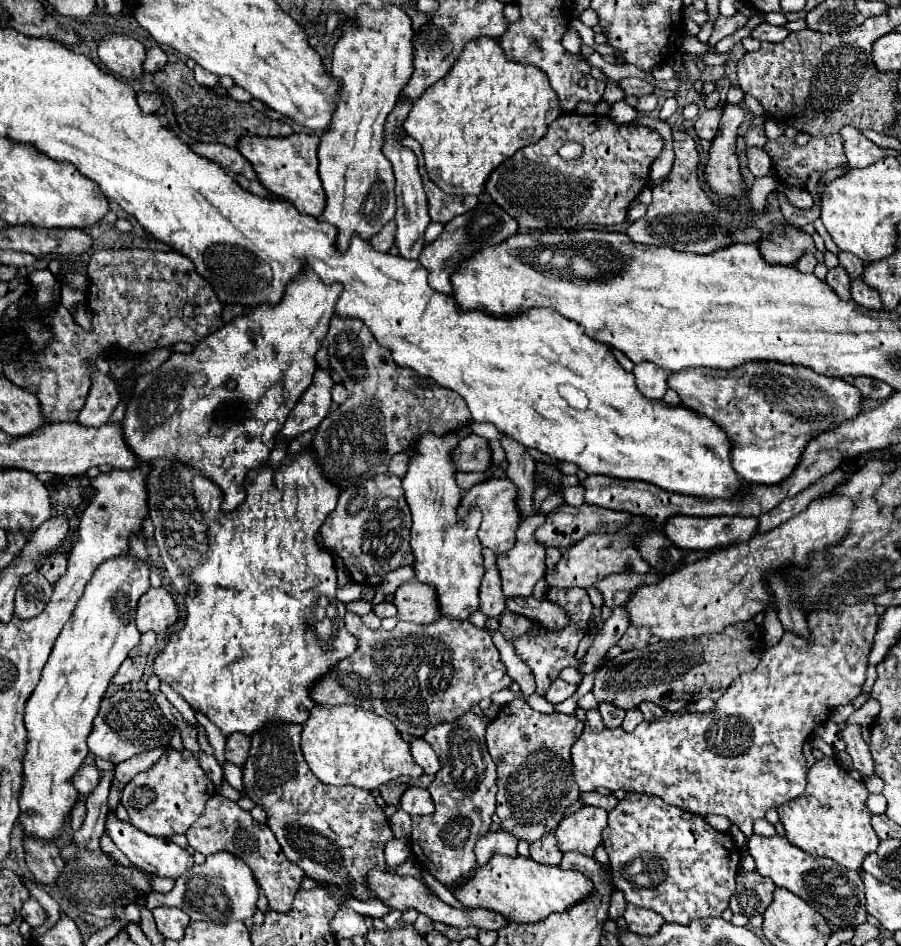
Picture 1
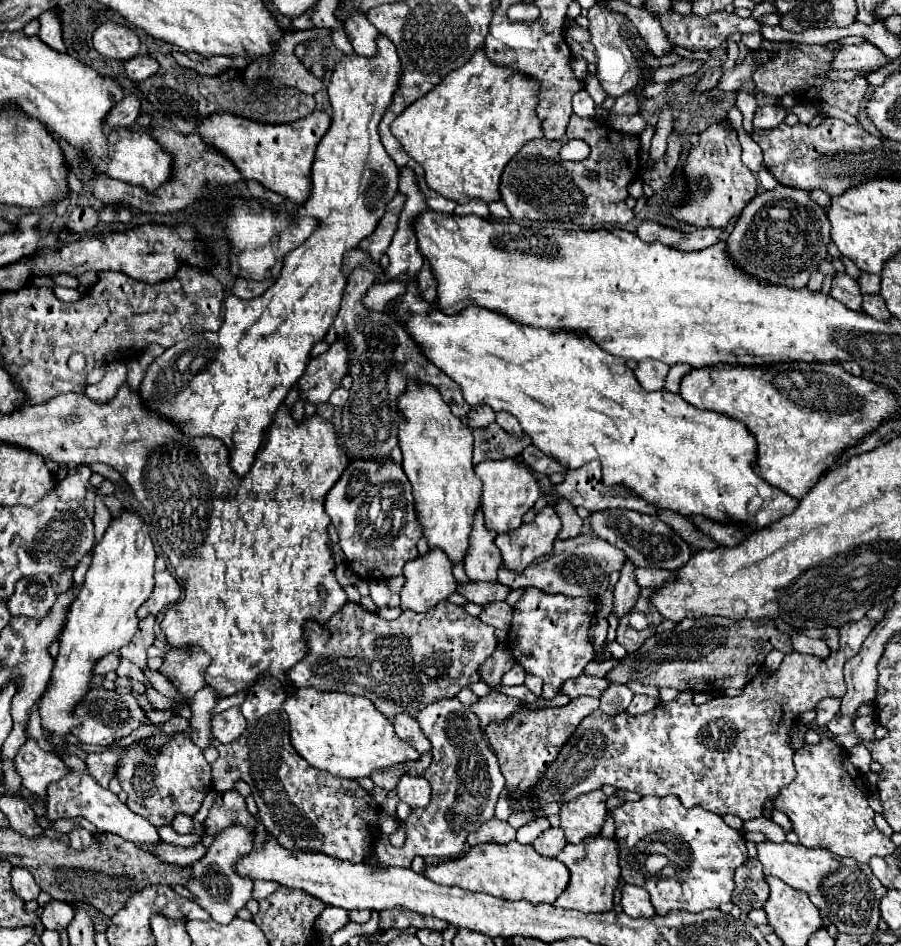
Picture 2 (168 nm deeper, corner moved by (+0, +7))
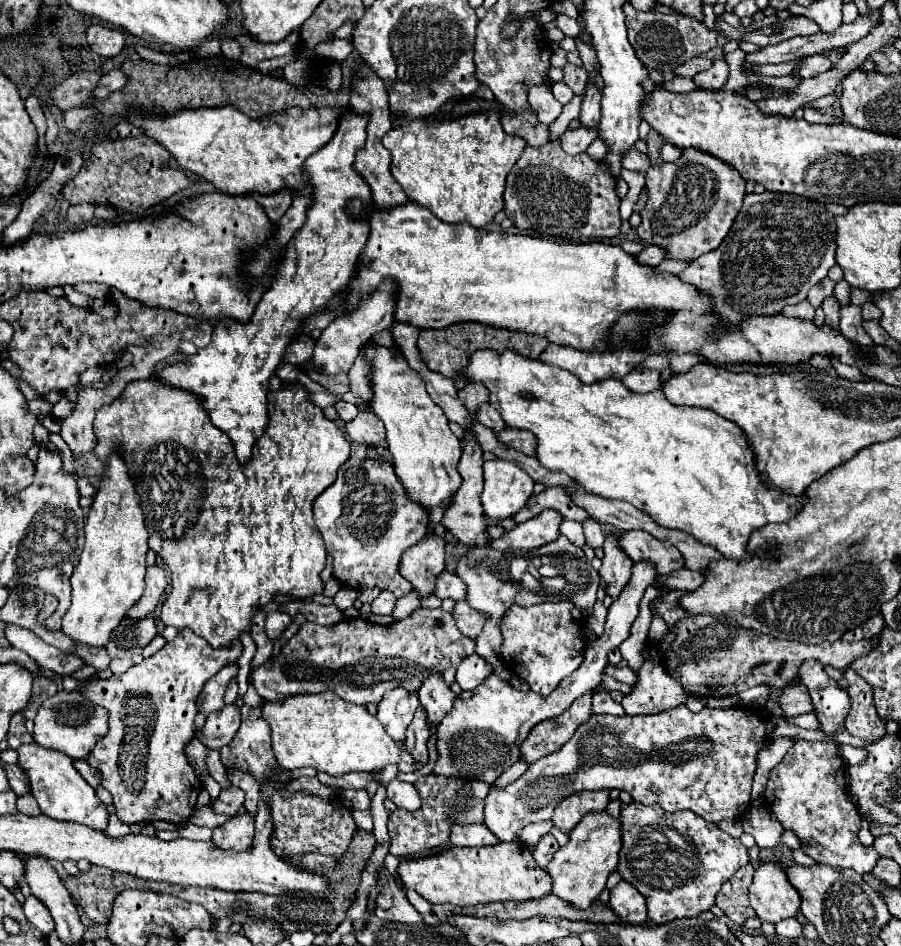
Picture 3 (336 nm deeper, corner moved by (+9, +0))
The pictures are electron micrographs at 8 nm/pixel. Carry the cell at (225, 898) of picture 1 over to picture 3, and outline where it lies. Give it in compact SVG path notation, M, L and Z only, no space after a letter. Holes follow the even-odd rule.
M248 811L244 815L234 815L222 827L216 827L212 837L212 841L220 849L232 849L232 851L250 849L252 839L254 839L254 817Z

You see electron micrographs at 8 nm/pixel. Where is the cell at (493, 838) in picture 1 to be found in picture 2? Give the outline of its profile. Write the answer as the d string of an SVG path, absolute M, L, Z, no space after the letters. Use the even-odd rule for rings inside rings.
M491 818L475 834L469 834L467 844L469 846L477 846L477 844L485 844L485 842L509 844L513 840L515 840L515 828L509 822L501 822L497 818Z

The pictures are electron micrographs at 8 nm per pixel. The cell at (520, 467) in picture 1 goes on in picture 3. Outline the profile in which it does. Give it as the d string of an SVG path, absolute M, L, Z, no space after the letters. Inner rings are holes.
M482 403L482 405L478 407L478 411L476 411L476 419L478 419L482 425L490 427L492 431L496 431L496 433L500 433L500 431L506 427L504 419L500 417L500 413L498 413L490 403Z

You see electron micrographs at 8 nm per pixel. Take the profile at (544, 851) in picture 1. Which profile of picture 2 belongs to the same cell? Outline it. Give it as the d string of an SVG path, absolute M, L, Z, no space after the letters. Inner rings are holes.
M549 828L547 832L543 832L535 842L533 848L541 854L541 856L557 856L563 848L565 848L565 836L561 828Z

